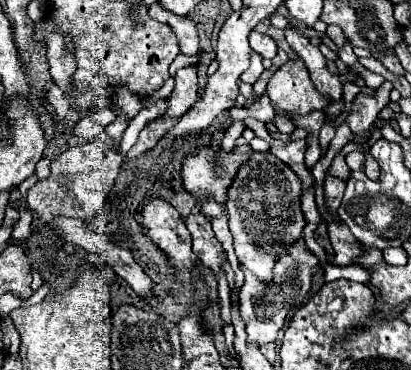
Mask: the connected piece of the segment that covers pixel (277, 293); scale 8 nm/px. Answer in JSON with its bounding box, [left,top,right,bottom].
[240,238,318,344]

